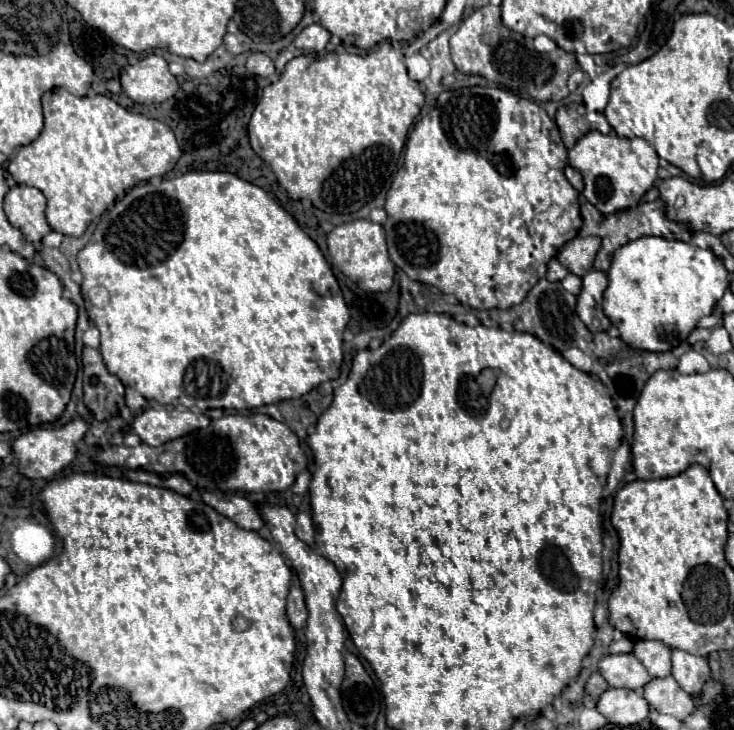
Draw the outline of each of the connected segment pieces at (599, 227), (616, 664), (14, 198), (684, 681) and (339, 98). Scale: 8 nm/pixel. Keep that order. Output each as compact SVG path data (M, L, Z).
M656 199L652 203L640 203L632 209L626 209L626 211L620 211L616 215L600 215L600 211L594 211L594 207L590 203L584 203L582 205L582 219L584 219L584 225L580 229L580 235L582 237L588 237L588 235L598 235L602 237L602 247L596 255L596 261L594 261L594 269L598 271L608 271L610 267L610 259L612 259L612 253L622 247L624 243L630 243L638 237L644 237L644 235L656 235L656 237L664 237L664 239L680 239L680 241L690 241L692 239L692 231L690 227L686 227L684 223L674 223L674 221L668 221L666 219L666 209L664 209L664 203L660 205L662 201Z
M632 653L606 655L598 663L598 673L610 687L628 687L634 691L642 691L642 687L652 679L646 667Z
M28 185L12 187L4 197L4 211L8 221L16 229L20 229L30 243L40 243L40 239L52 231L46 221L44 209L44 195Z
M672 649L672 677L684 691L688 691L692 697L698 697L702 685L710 679L706 657L696 657L682 649Z
M388 41L380 43L376 51L370 51L366 55L327 53L316 58L300 55L286 63L284 73L280 75L280 79L276 83L261 90L256 102L256 109L254 109L250 125L248 125L250 145L272 167L278 183L288 191L288 195L292 199L310 199L314 203L314 207L318 207L326 213L354 213L354 211L362 209L366 203L370 203L380 193L380 189L392 179L392 175L396 173L396 167L398 167L398 157L400 157L402 147L408 137L408 129L424 105L424 93L420 91L420 85L408 77L402 59L404 59L402 51L396 51Z

